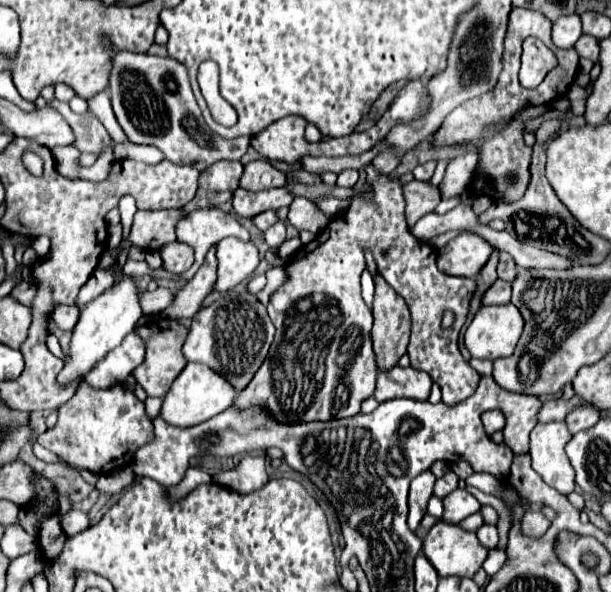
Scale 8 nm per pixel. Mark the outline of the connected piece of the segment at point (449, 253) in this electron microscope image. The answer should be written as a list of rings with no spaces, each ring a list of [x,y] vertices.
[[[460,233],[438,249],[438,269],[446,275],[476,277],[492,253],[492,245],[474,233]]]

